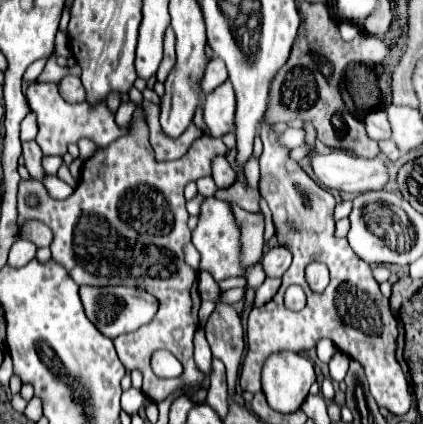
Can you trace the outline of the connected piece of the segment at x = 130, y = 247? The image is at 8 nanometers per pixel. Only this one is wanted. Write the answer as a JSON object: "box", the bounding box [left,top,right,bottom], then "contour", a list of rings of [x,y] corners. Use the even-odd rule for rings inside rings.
{"box":[18,108,226,404],"contour":[[[138,108],[132,118],[132,132],[108,148],[98,148],[84,162],[80,184],[70,198],[52,200],[38,180],[22,180],[18,188],[18,224],[24,218],[36,218],[52,230],[52,258],[68,270],[78,286],[112,286],[124,280],[124,284],[142,288],[158,298],[160,308],[150,324],[114,340],[124,368],[142,370],[142,392],[156,404],[178,390],[196,390],[206,378],[192,358],[192,336],[198,328],[202,300],[198,294],[198,270],[184,260],[184,244],[192,240],[184,186],[204,174],[212,174],[214,156],[226,156],[224,142],[202,136],[190,146],[186,156],[172,162],[156,162],[148,144],[148,128]],[[28,196],[36,196],[38,204],[30,206],[26,202]],[[160,348],[170,350],[182,362],[184,372],[178,378],[162,380],[150,370],[150,356]]]}

